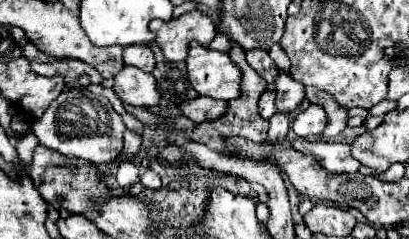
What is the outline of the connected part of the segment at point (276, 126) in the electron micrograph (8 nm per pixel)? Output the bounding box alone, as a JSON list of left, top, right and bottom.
[267,113,289,143]

